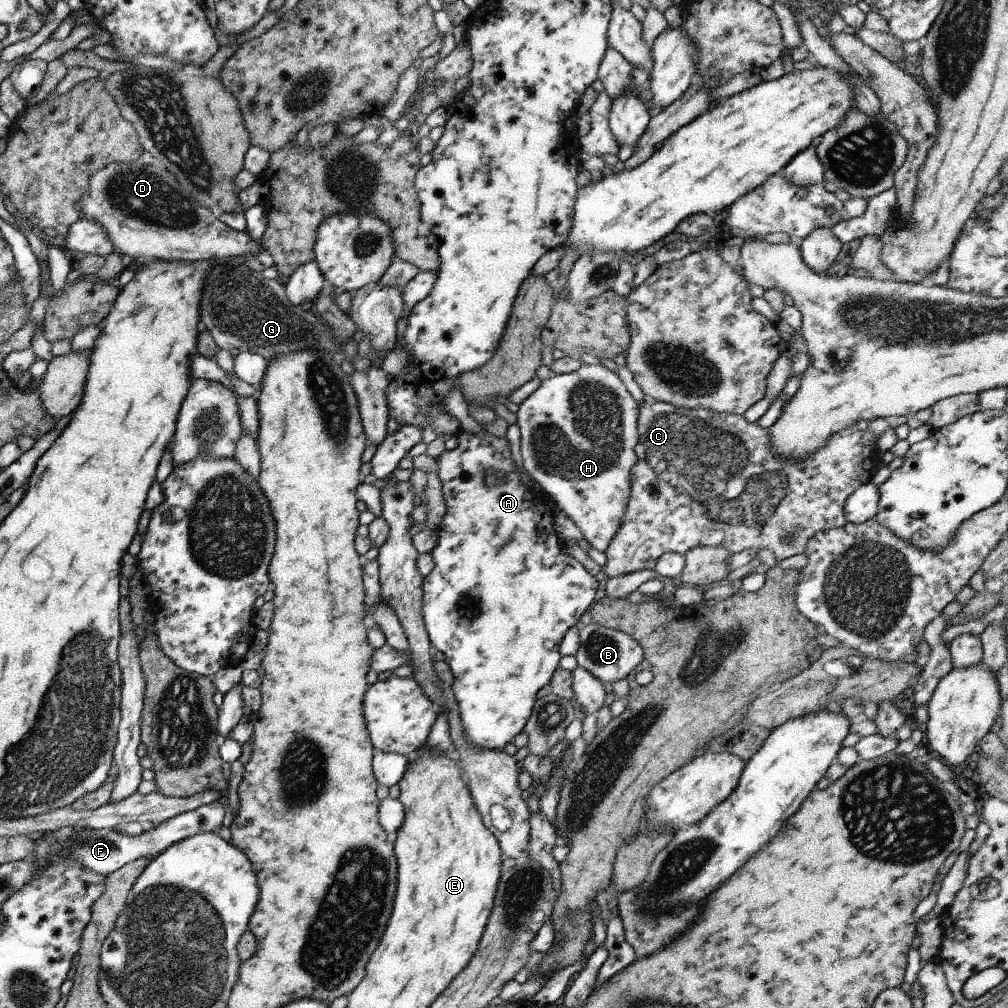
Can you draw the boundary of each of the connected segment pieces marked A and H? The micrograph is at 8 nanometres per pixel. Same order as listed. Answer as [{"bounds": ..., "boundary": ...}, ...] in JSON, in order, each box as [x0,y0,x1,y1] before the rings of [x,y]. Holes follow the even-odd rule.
[{"bounds":[421,432,598,751],"boundary":[[[465,432],[456,434],[459,440],[457,447],[451,451],[444,450],[437,458],[437,476],[441,481],[441,494],[445,503],[445,515],[436,532],[437,544],[431,550],[433,558],[433,570],[423,577],[421,617],[424,630],[433,651],[443,654],[444,662],[447,663],[453,684],[450,686],[454,702],[457,704],[458,718],[462,729],[462,736],[477,749],[503,751],[507,744],[513,743],[515,735],[522,732],[523,726],[531,713],[533,704],[536,702],[536,694],[539,689],[547,685],[552,678],[553,672],[558,668],[560,659],[558,645],[563,636],[574,625],[579,625],[580,616],[589,610],[595,598],[598,577],[590,576],[577,560],[574,560],[563,552],[565,542],[553,530],[553,517],[556,512],[546,500],[533,494],[533,490],[525,488],[515,471],[516,466],[510,458],[510,450],[505,438],[495,438],[493,435],[473,435]],[[488,475],[499,475],[498,483],[488,483]]]},{"bounds":[516,363,637,552],"boundary":[[[598,363],[596,366],[583,364],[570,374],[541,380],[516,412],[523,469],[531,482],[538,484],[546,497],[553,500],[557,512],[563,511],[579,528],[583,539],[599,552],[606,550],[615,535],[628,502],[629,470],[636,462],[632,450],[637,445],[636,404],[617,374]]]}]

